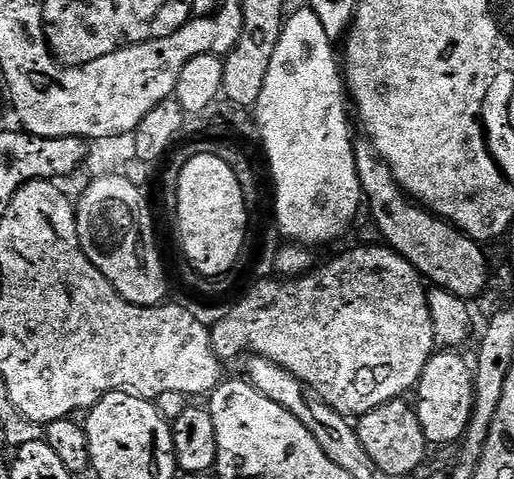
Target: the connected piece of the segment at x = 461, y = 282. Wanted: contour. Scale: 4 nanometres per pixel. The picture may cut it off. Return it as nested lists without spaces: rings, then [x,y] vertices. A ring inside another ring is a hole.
[[[357,148],[356,174],[360,177],[360,187],[366,209],[372,212],[372,221],[378,232],[384,236],[383,244],[395,251],[415,267],[425,282],[435,288],[445,289],[465,299],[476,299],[489,288],[488,269],[484,266],[484,253],[471,237],[452,228],[447,221],[413,203],[408,194],[392,178],[388,166],[372,152],[371,148]]]

